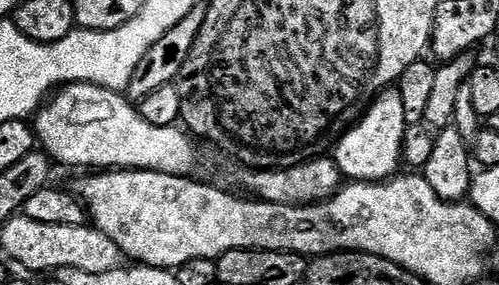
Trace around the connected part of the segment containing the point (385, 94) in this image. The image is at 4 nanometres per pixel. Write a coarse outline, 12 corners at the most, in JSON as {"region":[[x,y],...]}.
{"region":[[383,90],[334,144],[347,180],[399,174],[407,126],[400,93]]}

